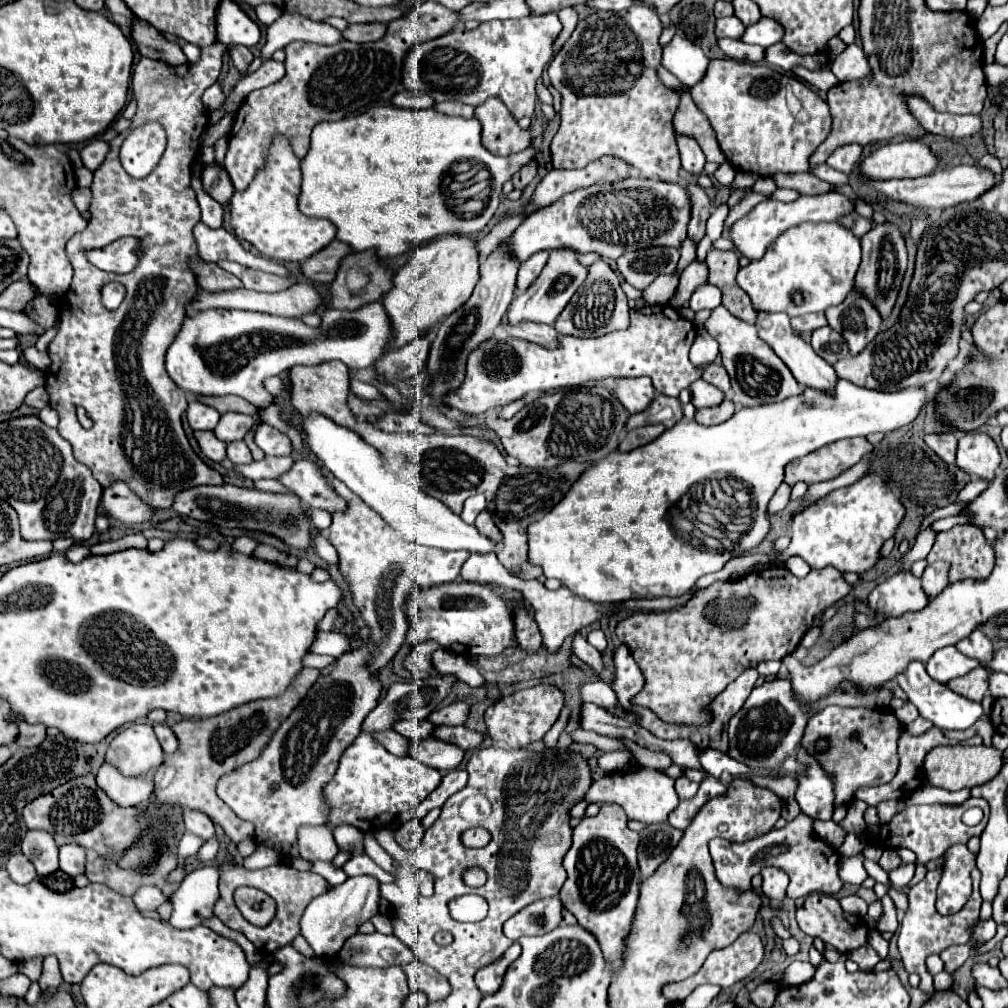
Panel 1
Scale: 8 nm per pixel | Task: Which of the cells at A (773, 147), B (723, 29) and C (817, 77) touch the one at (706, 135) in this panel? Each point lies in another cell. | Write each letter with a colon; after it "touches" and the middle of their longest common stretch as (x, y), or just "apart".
A: touches (708, 123)
B: apart
C: apart

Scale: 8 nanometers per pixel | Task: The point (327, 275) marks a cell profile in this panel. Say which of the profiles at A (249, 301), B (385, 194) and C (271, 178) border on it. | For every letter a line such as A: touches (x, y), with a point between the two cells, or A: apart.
A: touches (308, 282)
B: touches (345, 244)
C: touches (318, 251)

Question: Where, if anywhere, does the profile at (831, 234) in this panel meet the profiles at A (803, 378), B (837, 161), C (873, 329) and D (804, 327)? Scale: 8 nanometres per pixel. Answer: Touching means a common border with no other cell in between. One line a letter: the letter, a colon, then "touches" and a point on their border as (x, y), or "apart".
A: touches (775, 312)
B: apart
C: touches (839, 303)
D: touches (807, 313)

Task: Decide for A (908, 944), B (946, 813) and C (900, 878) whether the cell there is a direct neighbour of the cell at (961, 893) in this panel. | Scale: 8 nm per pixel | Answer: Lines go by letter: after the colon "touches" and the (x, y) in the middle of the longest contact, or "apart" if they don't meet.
A: touches (937, 894)
B: touches (953, 844)
C: apart

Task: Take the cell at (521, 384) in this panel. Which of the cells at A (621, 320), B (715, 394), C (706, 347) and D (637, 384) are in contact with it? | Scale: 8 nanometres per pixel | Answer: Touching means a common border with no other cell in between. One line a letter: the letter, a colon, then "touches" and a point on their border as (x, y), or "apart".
A: touches (585, 337)
B: touches (694, 381)
C: touches (689, 351)
D: touches (638, 376)

